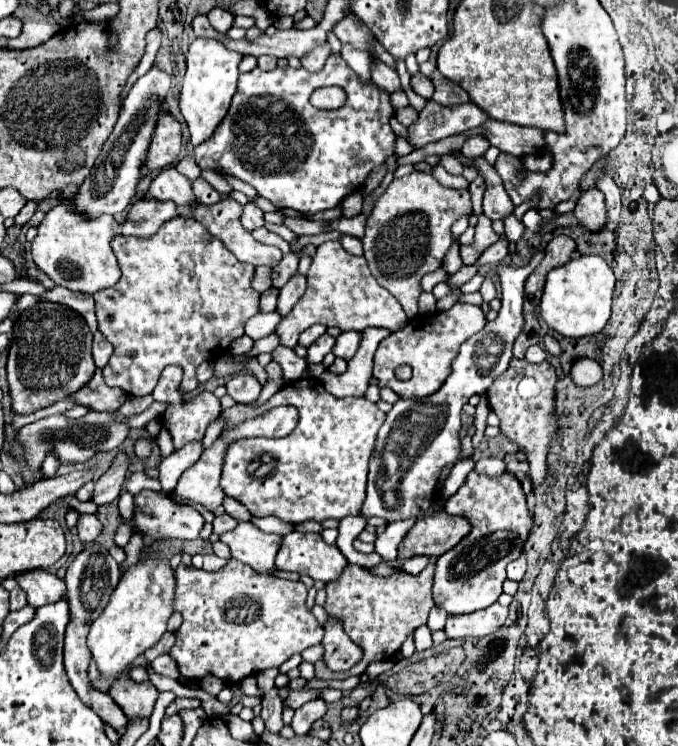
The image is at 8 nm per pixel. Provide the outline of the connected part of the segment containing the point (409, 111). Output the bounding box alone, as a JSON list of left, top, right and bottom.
[396,108,418,126]

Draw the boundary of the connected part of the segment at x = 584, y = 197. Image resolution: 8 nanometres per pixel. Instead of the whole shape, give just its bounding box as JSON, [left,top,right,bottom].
[574,188,606,232]

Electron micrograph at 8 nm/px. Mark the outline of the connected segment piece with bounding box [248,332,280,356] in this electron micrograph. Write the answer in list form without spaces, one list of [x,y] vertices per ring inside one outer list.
[[[276,332],[266,336],[266,338],[260,338],[254,342],[254,350],[248,354],[248,356],[258,356],[262,352],[272,352],[276,346],[280,344],[280,338],[276,338]]]

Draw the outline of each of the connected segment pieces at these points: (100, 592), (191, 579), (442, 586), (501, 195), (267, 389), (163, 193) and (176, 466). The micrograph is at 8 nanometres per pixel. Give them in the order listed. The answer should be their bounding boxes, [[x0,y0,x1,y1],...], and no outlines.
[[63,544,128,730],[170,558,324,684],[434,470,534,616],[474,156,514,220],[256,360,286,406],[148,166,196,208],[160,444,202,494]]

